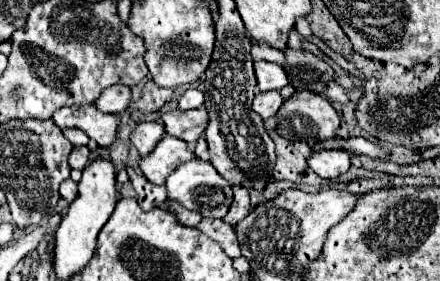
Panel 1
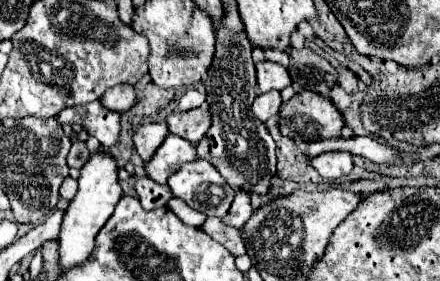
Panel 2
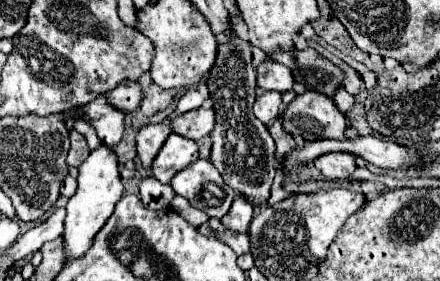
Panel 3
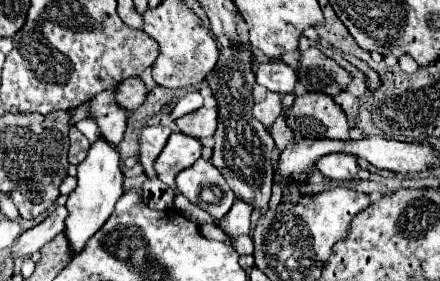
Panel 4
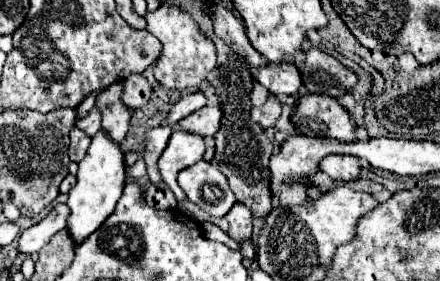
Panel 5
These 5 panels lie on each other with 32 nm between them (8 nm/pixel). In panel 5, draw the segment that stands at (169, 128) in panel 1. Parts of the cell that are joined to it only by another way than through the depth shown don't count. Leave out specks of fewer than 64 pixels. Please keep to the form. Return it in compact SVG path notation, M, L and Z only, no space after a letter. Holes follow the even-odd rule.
M220 104L214 106L204 106L192 114L188 114L186 118L182 118L178 122L178 126L190 134L198 134L198 136L214 136L216 128L220 128Z

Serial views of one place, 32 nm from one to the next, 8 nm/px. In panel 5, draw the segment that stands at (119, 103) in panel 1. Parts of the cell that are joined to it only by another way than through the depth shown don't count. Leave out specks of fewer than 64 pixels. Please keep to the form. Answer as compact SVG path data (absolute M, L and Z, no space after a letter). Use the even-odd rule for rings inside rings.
M142 74L140 76L128 76L128 80L122 82L122 98L120 100L130 110L136 110L150 100L150 94L152 94L152 86L148 84L148 80Z

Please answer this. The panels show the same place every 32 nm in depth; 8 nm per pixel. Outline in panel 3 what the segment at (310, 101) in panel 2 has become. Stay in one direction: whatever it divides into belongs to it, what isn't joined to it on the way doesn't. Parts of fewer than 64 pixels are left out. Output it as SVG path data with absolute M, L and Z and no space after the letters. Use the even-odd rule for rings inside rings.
M318 92L296 96L282 112L282 128L298 140L344 140L348 122L332 98Z

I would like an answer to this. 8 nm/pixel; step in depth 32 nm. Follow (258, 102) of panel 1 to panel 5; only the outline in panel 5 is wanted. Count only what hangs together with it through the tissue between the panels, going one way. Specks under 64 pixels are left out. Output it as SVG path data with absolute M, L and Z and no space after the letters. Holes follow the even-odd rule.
M270 94L268 100L262 106L252 108L252 120L256 120L258 124L262 124L262 128L272 128L274 122L278 120L280 112L282 112L282 104L280 104L278 96Z

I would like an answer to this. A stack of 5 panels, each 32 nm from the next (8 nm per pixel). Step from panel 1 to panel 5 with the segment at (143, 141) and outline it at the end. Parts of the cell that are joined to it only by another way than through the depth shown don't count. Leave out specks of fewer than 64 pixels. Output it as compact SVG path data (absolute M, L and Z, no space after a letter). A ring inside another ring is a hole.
M156 126L156 128L148 128L144 138L144 162L148 168L148 176L152 182L160 182L160 172L156 172L156 160L160 158L160 152L164 152L164 146L168 144L168 138L172 134L170 126Z

